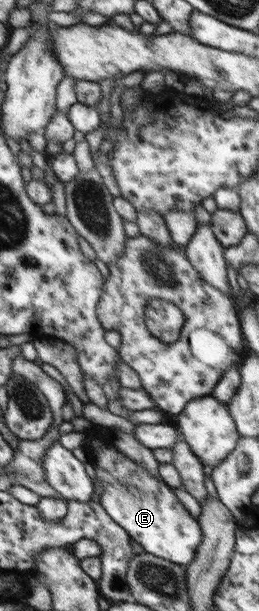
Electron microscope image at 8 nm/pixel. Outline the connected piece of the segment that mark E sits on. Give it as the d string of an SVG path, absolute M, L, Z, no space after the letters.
M97 426L84 432L87 436L84 448L97 480L103 486L100 506L131 539L143 547L145 553L175 564L188 565L196 557L196 550L203 540L198 520L189 514L167 484L153 478L149 471L116 449L112 443L113 433L109 428Z

